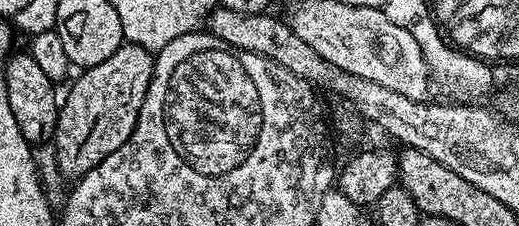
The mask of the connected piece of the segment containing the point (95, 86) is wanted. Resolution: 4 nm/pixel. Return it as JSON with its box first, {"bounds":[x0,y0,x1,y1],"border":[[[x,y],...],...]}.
{"bounds":[53,43,155,181],"border":[[[123,43],[105,62],[82,69],[75,81],[70,81],[71,89],[67,97],[62,97],[57,118],[57,130],[53,147],[55,165],[64,181],[80,180],[89,170],[93,170],[113,150],[125,146],[137,126],[145,94],[149,90],[151,75],[155,69],[155,58],[136,44]]]}

